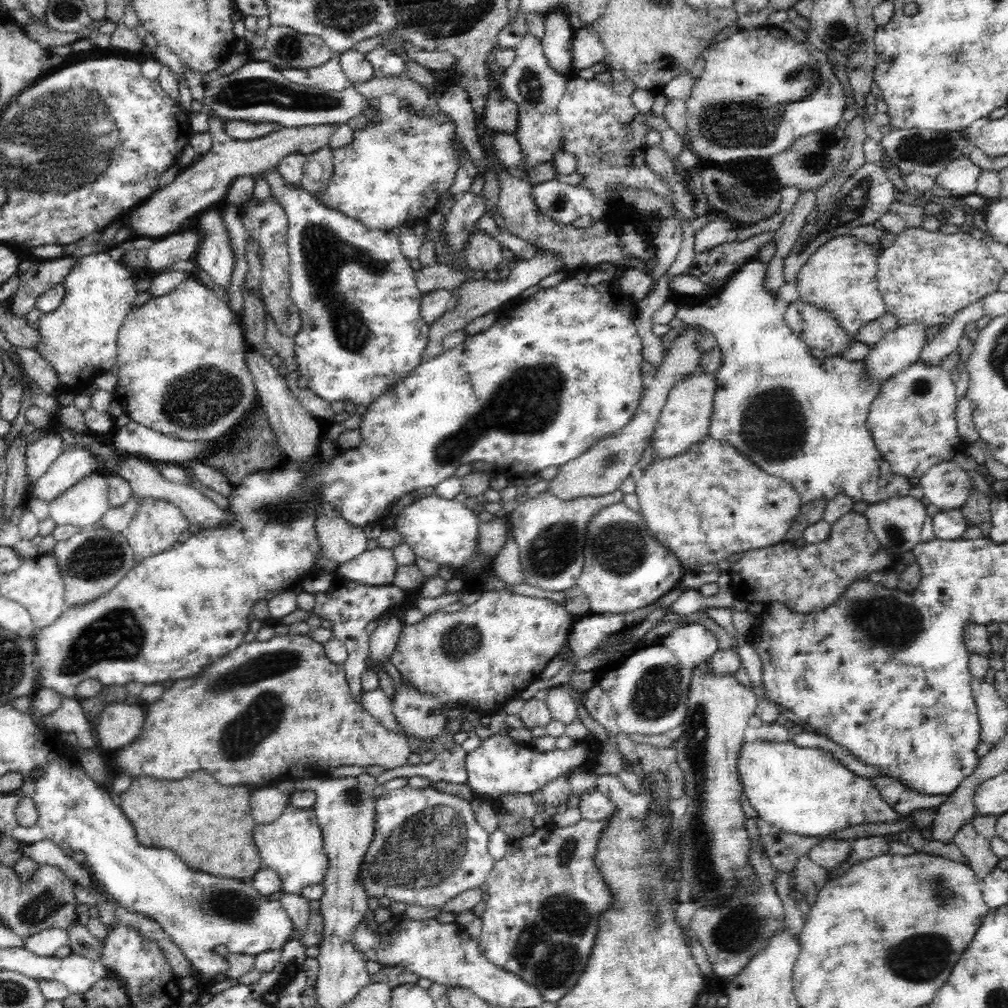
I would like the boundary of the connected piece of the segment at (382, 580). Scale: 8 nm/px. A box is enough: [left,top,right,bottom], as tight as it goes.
[337,546,398,586]

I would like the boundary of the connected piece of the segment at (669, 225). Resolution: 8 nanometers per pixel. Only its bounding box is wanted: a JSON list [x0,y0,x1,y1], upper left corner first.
[649,214,684,294]

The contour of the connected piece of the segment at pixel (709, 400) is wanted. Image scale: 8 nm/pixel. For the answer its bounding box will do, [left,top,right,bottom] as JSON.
[651,366,719,458]

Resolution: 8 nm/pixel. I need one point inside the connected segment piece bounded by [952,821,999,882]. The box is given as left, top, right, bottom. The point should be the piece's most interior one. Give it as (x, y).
(977, 849)

